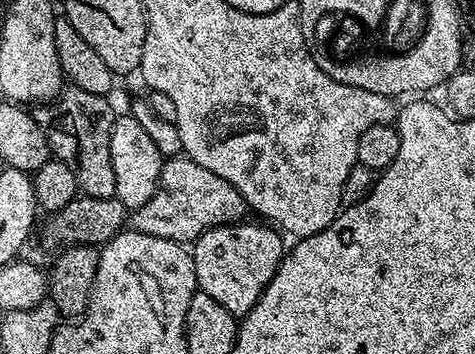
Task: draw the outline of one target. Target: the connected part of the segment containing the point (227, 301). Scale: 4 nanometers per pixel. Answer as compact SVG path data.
M261 220L249 221L204 230L191 246L198 291L223 304L223 308L238 320L255 308L259 296L263 296L267 284L271 284L287 249L286 239L272 225Z

